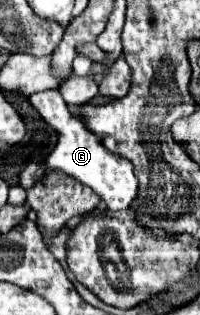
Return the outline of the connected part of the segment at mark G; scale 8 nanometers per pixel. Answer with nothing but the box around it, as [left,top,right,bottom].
[30,89,138,211]

